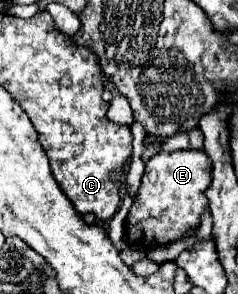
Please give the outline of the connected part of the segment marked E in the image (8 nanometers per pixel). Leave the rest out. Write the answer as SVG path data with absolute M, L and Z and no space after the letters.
M179 150L155 154L141 178L137 198L125 220L125 240L139 248L149 250L153 246L167 246L187 232L193 232L201 216L209 210L205 190L211 182L211 160L201 150Z

